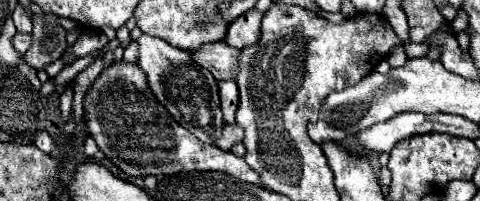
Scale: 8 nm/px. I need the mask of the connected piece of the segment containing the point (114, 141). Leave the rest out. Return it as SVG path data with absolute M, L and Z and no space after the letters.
M114 61L96 77L84 97L84 121L100 151L128 177L176 175L180 171L222 171L240 181L260 185L258 173L252 171L242 157L214 145L204 145L188 129L178 125L156 97L152 97L148 79L136 63Z

